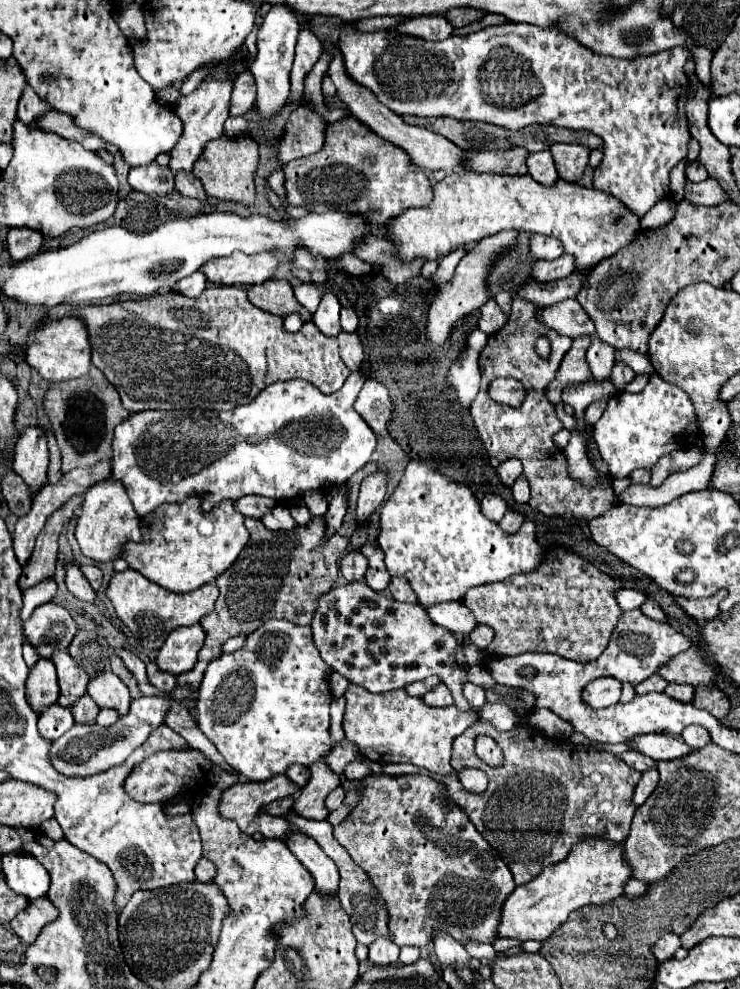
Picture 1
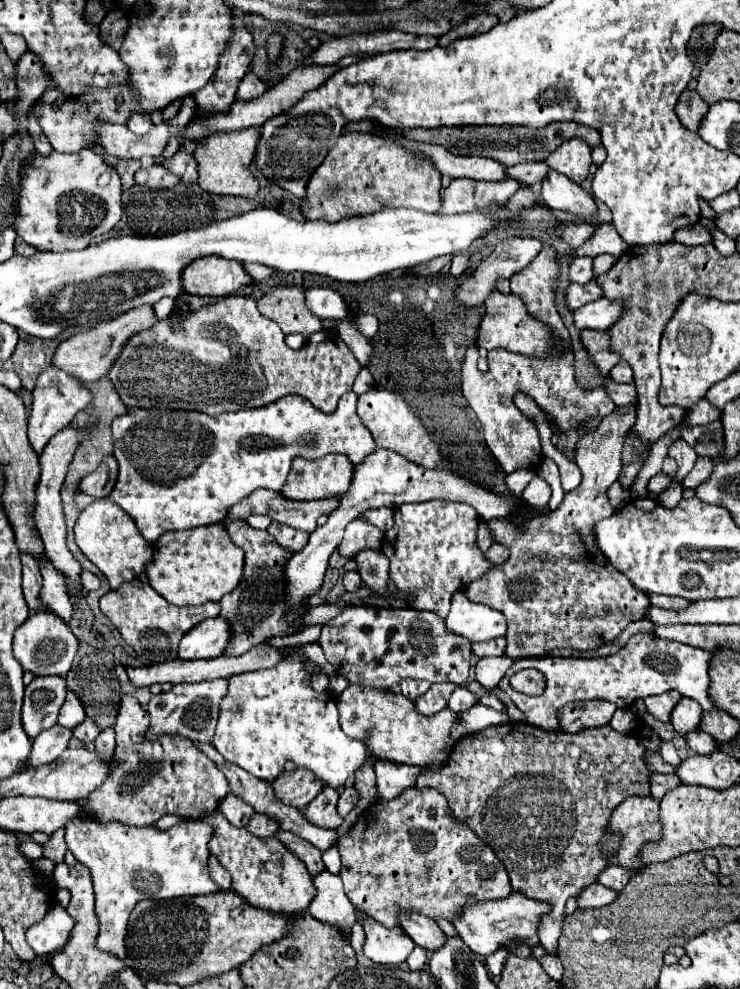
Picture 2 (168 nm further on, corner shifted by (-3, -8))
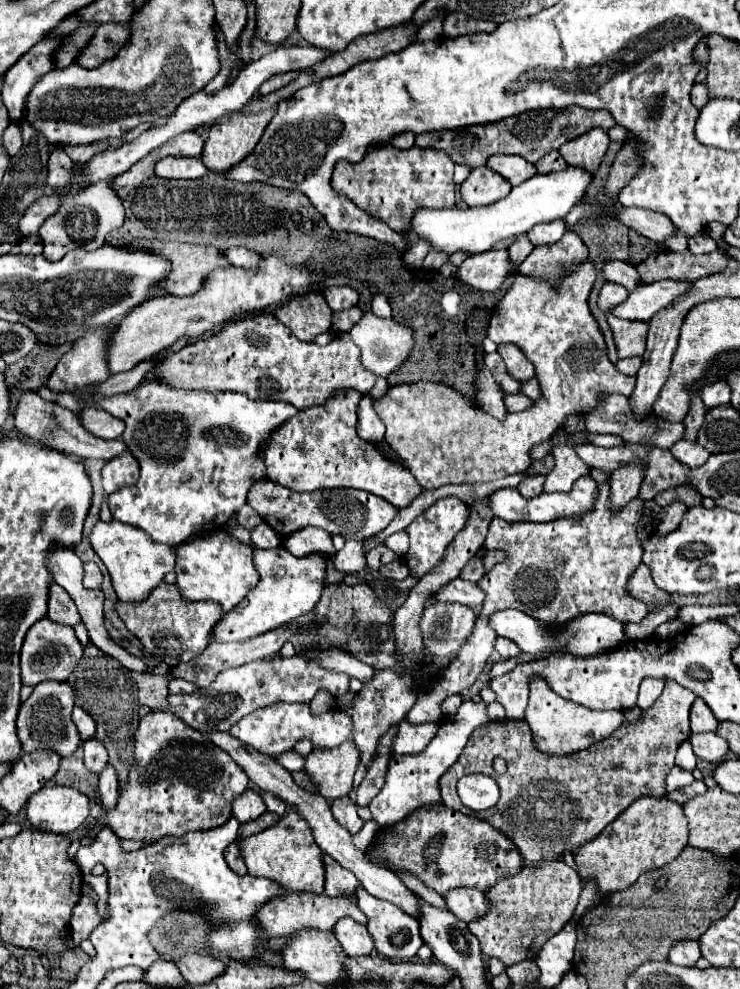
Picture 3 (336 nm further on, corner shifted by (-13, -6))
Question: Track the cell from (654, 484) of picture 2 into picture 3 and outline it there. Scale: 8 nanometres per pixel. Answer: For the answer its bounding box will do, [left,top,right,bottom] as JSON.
[654,486,702,508]

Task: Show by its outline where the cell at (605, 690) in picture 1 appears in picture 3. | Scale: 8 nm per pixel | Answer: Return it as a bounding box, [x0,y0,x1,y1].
[524,678,624,756]

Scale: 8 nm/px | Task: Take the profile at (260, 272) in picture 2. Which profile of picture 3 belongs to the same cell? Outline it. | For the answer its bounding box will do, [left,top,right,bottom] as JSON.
[222,246,258,268]

